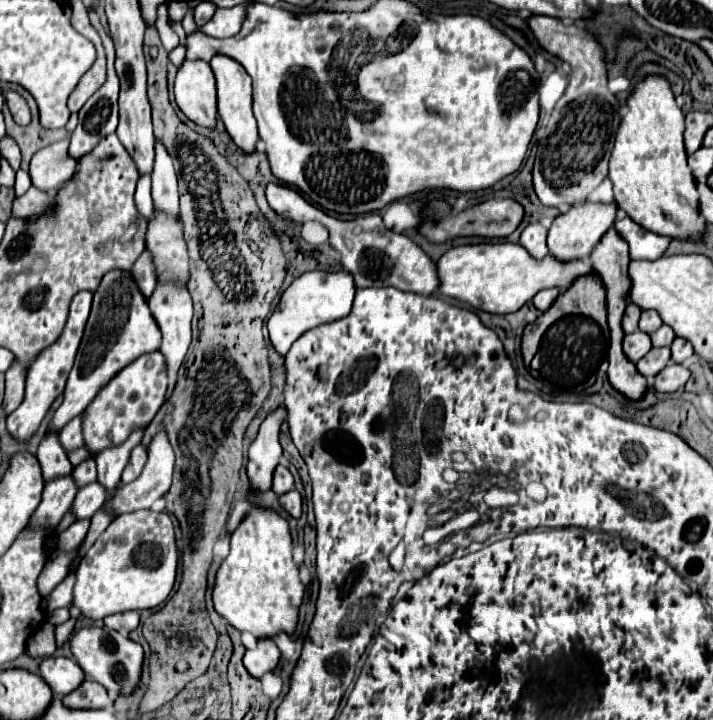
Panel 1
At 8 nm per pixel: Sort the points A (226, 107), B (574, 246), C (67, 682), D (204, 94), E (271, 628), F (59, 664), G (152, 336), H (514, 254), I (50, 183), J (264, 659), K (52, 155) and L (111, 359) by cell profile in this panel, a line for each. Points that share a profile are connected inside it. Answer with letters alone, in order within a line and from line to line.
A
B
C F
D
E
G L
H
I K
J

